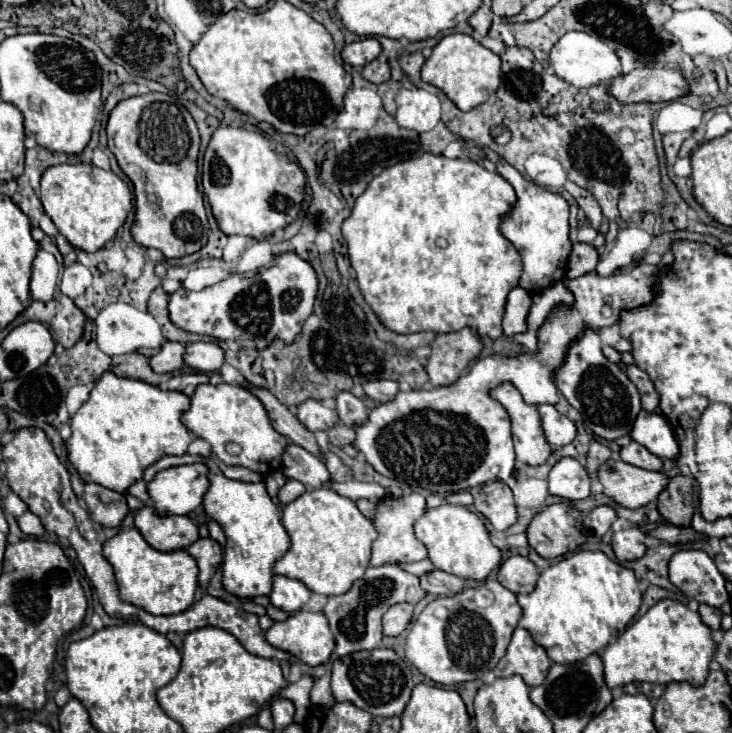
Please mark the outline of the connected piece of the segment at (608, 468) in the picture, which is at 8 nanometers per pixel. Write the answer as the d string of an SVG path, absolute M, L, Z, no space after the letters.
M607 460L607 464L599 468L599 482L605 486L605 494L617 504L641 508L657 500L669 478L663 472L637 468L623 460Z

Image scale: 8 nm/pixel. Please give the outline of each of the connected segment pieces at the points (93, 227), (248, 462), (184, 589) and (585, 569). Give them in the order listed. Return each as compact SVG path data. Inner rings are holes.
M59 164L51 166L41 176L41 202L53 224L57 226L59 234L63 234L75 248L85 252L97 252L109 240L117 236L117 230L123 226L127 214L133 208L133 194L129 186L111 170L101 170L93 164Z
M225 382L217 386L201 384L197 386L191 398L191 406L187 412L183 412L181 420L195 436L207 440L213 448L213 454L217 454L225 464L245 466L257 474L273 474L281 470L281 454L287 446L287 438L275 432L265 406L247 388ZM227 442L241 444L243 452L239 456L229 456L225 452Z
M127 528L105 542L103 556L115 570L121 600L135 604L151 614L175 614L187 610L193 604L193 596L199 586L199 568L187 550L159 552L151 548L135 528Z
M573 552L571 556L563 558L561 562L549 566L547 570L541 572L537 588L531 594L519 594L519 606L523 608L523 616L519 620L519 626L529 630L531 638L535 644L545 648L547 656L557 662L557 664L571 664L585 660L589 654L603 652L613 638L617 638L627 624L635 618L641 606L641 590L639 590L639 580L635 574L609 560L603 552Z

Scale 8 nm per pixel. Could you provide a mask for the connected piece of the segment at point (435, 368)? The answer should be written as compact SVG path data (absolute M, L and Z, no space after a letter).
M473 328L437 334L431 342L431 356L427 362L429 380L433 386L453 384L461 372L479 358L481 350L483 340Z

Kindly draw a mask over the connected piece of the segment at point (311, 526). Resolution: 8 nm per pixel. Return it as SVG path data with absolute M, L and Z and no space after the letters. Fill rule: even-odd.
M323 486L305 492L287 504L281 522L291 538L291 548L275 562L275 574L301 580L307 588L311 588L311 592L333 596L347 592L351 584L367 570L371 560L371 542L377 532L373 522L359 512L353 500Z

